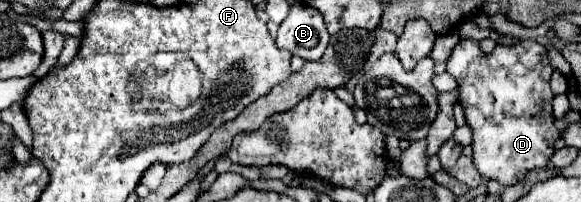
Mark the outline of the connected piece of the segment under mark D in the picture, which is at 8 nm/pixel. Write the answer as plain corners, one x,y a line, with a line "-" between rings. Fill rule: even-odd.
461,39
449,61
447,71
457,79
459,93
461,93
461,107
467,117
467,125
473,129
473,161
479,173
487,179
495,179
501,185
515,185
519,183
527,171
535,167
549,167
549,159
555,153
555,141
559,137
559,131
555,127
555,115
553,115
553,93
549,87
549,79
553,73
553,65
549,59
549,65
543,63
541,53
547,53
543,45
539,45
535,39
523,39
515,41
513,45
497,45
493,53
483,55
479,49
479,43
473,39

